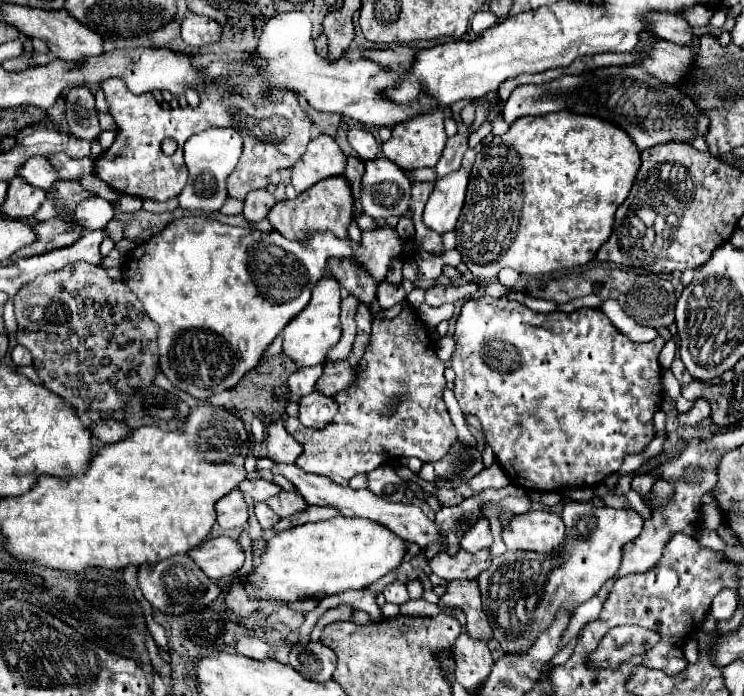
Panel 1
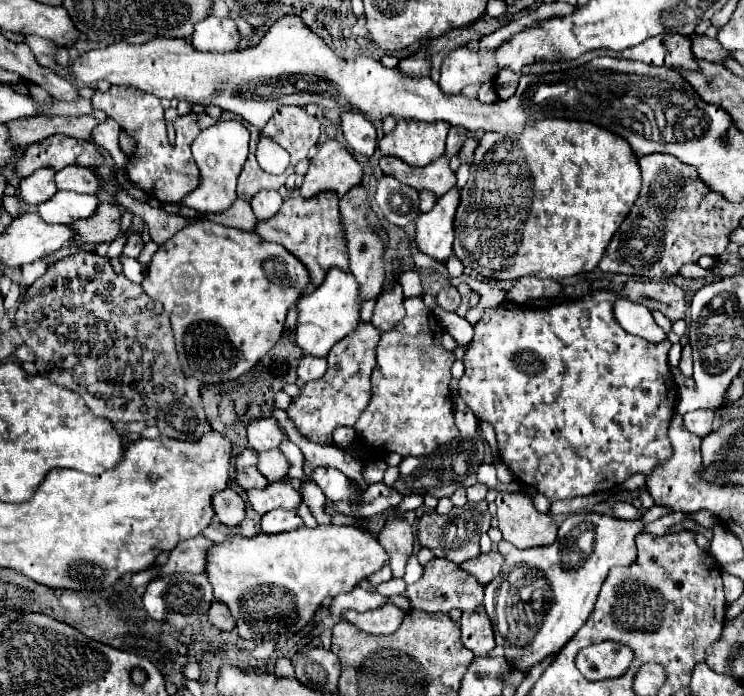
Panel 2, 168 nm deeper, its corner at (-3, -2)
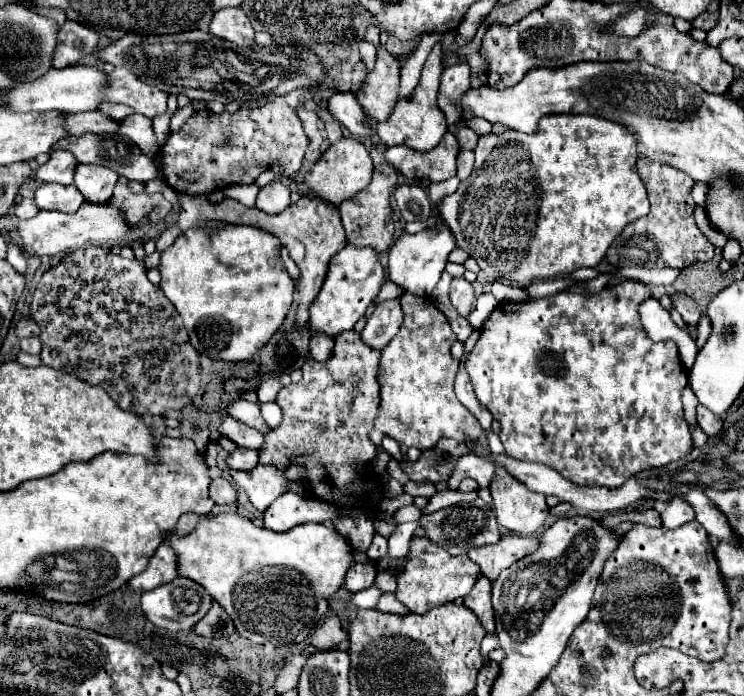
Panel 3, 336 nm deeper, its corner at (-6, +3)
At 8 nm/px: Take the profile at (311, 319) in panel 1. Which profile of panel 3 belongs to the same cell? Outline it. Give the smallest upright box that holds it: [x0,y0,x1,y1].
[310,243,384,337]

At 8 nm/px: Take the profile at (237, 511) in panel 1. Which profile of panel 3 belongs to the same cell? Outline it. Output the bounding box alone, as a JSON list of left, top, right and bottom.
[210,477,238,505]

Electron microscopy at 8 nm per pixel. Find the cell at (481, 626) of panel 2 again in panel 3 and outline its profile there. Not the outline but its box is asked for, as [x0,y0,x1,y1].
[464,575,494,633]

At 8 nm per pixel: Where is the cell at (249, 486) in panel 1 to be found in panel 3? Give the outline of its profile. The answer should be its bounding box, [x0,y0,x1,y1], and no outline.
[226,447,258,471]

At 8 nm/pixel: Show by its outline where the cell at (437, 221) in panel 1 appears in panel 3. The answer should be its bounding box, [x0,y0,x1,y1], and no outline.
[388,223,456,297]

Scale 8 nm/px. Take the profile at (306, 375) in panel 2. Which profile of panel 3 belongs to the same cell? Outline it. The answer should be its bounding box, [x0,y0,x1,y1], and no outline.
[310,333,334,363]

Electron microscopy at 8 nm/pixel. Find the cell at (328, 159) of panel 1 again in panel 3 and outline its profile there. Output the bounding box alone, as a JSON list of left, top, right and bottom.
[304,137,372,205]

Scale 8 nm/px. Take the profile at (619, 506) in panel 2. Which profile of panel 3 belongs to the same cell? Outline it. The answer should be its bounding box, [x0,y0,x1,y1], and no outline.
[654,497,694,529]

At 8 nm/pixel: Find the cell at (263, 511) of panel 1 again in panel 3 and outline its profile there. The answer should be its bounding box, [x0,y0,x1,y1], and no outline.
[264,491,336,533]

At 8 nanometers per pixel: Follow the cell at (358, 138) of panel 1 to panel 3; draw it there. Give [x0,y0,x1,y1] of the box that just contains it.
[326,91,372,137]

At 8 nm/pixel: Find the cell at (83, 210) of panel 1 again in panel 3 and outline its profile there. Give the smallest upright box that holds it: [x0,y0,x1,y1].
[34,183,84,213]

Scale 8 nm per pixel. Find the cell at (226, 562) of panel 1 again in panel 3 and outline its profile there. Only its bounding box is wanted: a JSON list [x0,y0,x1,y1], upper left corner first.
[128,541,178,591]

